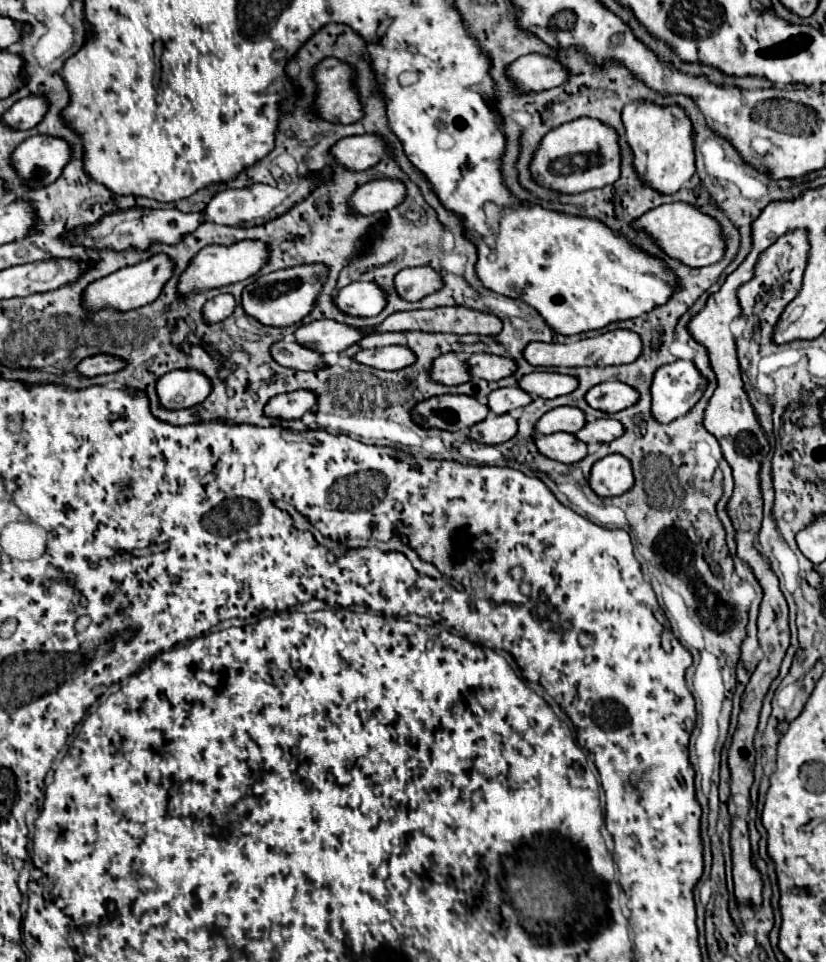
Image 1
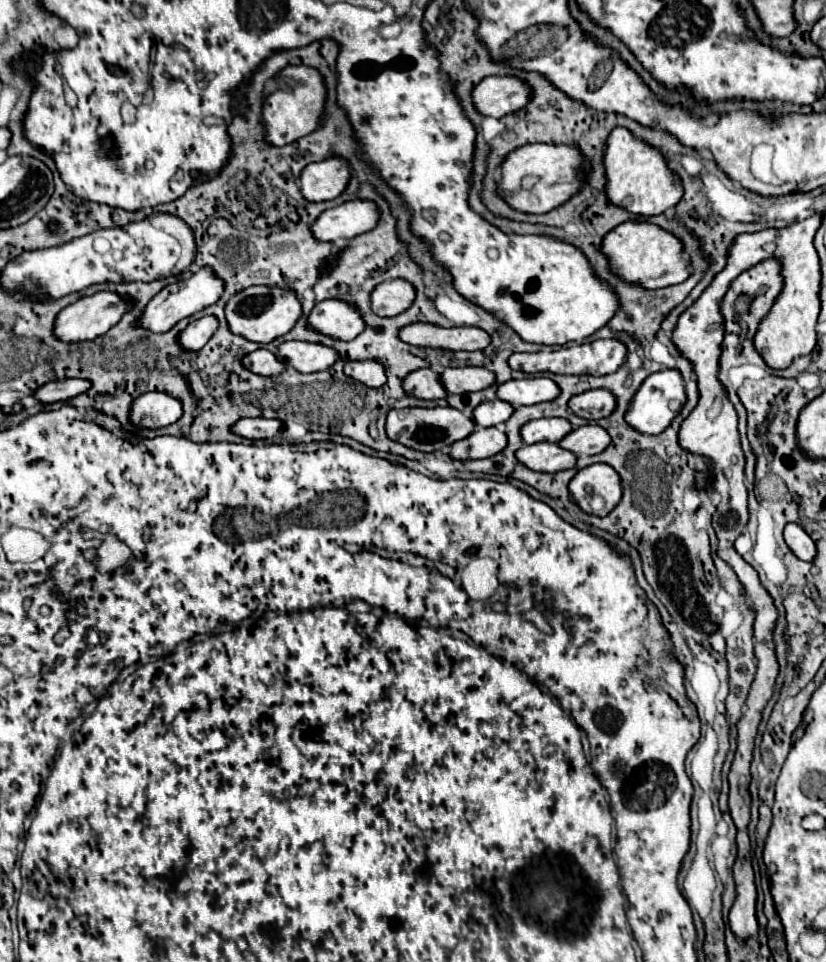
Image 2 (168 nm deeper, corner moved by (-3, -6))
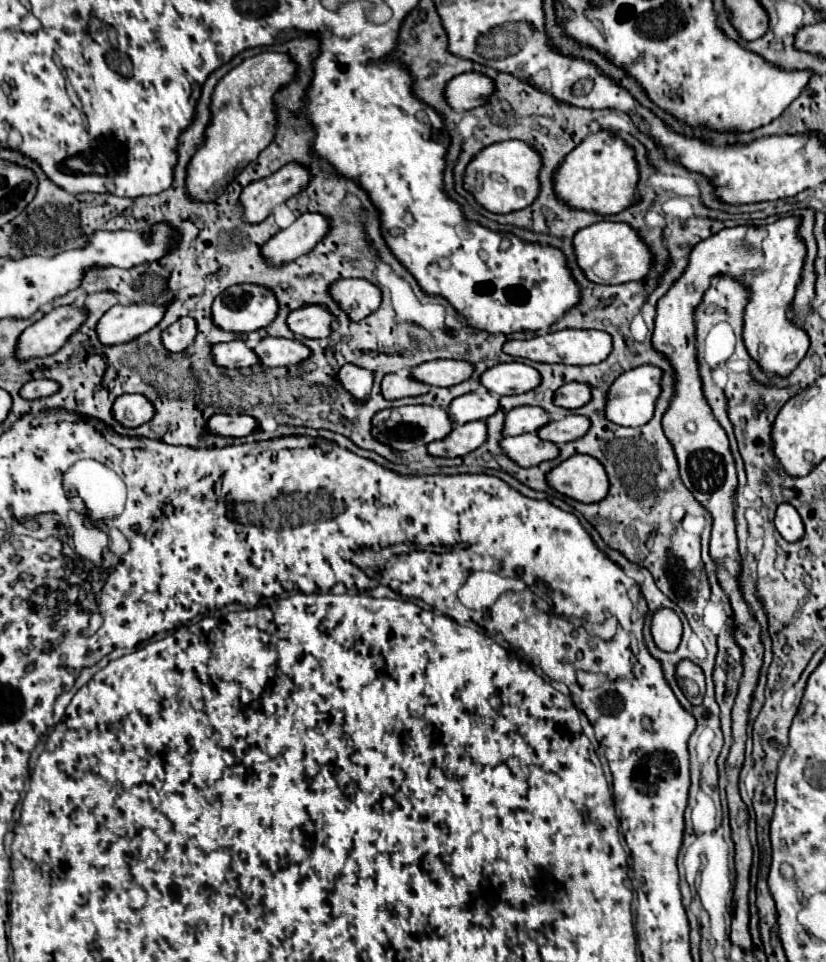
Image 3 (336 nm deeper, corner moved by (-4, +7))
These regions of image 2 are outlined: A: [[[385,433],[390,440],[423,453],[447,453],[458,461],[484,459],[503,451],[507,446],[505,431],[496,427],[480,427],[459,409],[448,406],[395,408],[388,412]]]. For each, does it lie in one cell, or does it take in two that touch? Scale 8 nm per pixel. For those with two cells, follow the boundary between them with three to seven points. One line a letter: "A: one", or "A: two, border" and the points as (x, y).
A: two, border (477, 426), (467, 436), (456, 440), (447, 452)

